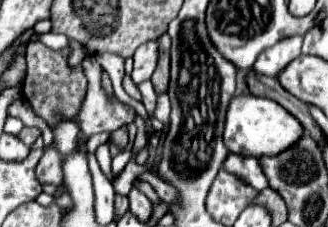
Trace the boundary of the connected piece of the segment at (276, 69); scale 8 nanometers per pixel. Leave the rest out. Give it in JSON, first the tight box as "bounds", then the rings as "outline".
{"bounds":[254,36,302,76],"outline":[[[290,36],[284,38],[282,42],[266,48],[254,62],[254,70],[266,76],[276,76],[282,72],[282,66],[290,64],[294,58],[300,56],[300,46],[302,46],[302,36]]]}

